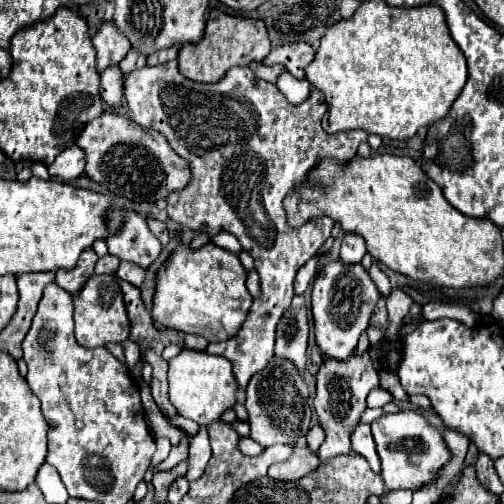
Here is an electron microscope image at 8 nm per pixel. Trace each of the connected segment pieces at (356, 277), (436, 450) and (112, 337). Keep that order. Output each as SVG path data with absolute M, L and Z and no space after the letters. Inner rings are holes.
M344 235L340 261L328 263L316 277L312 289L312 313L314 313L314 337L316 345L324 359L350 359L356 349L356 343L368 327L368 319L380 299L376 285L372 283L368 271L360 265L362 257L366 255L366 243L358 235ZM358 263L358 265L352 265Z
M398 411L394 415L384 415L376 419L372 423L372 435L382 463L380 477L388 491L398 489L416 491L426 485L432 485L440 475L442 467L452 459L452 453L442 433L416 411Z
M92 275L80 293L74 295L74 323L76 323L76 341L88 349L124 343L130 335L130 321L126 315L126 305L122 289L112 275Z

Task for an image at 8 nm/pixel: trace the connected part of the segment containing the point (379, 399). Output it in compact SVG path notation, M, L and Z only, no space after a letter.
M376 387L368 393L368 407L384 407L390 401L392 401L392 395L382 387Z

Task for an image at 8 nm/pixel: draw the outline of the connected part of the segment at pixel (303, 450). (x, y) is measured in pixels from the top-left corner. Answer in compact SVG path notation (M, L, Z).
M296 445L290 459L272 465L268 469L268 475L278 481L294 481L294 479L300 479L300 477L308 475L310 471L314 471L316 465L320 465L318 455L312 453L308 447Z

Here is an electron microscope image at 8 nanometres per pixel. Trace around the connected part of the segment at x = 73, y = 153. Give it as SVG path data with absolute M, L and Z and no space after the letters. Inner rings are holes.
M68 147L54 159L52 165L48 165L50 177L60 177L62 181L70 181L80 177L84 171L84 151L74 147Z

